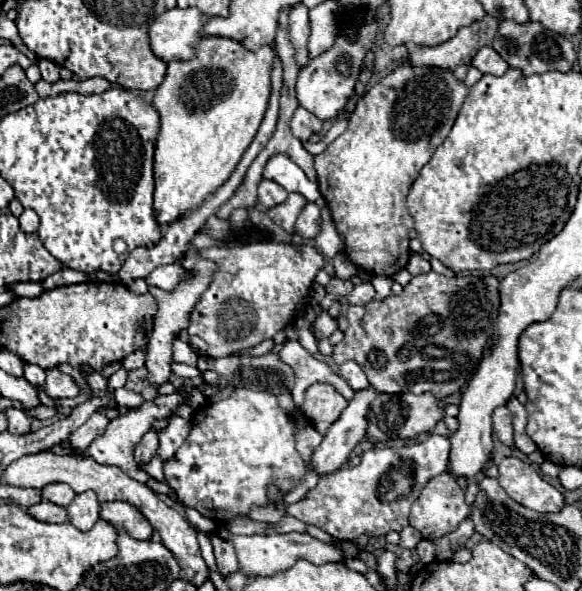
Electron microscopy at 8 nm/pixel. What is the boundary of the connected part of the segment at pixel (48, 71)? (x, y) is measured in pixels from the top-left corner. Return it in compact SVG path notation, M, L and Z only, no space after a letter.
M39 59L39 69L41 69L41 77L49 83L55 83L59 79L59 69L57 63L49 61L49 59Z

